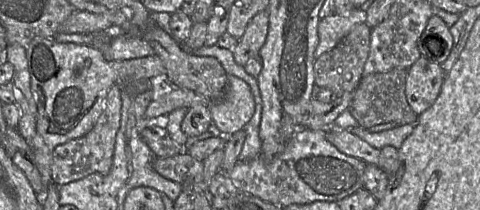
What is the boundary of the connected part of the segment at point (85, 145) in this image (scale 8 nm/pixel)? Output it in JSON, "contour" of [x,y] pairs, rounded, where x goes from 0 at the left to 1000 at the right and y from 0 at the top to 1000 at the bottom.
{"contour":[[[246,395],[227,424],[215,490],[210,548],[181,638],[115,700],[106,771],[106,857],[113,876],[125,886],[171,852],[192,824],[223,833],[229,819],[242,643],[252,576],[252,433],[254,414]]]}

